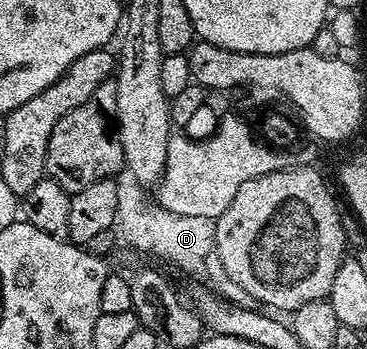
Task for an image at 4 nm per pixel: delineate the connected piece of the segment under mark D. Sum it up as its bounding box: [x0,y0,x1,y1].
[115,167,216,267]

